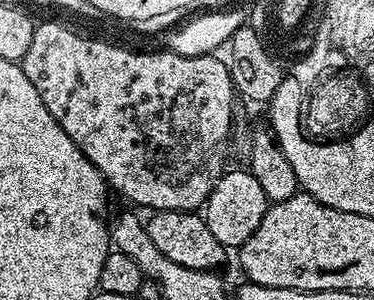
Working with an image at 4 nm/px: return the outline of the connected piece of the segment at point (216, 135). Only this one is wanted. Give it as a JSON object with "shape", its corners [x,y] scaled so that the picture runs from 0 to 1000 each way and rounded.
{"shape":[[[112,77],[96,87],[88,110],[88,140],[78,150],[78,177],[56,203],[56,220],[67,257],[78,257],[78,273],[88,280],[88,297],[99,297],[99,313],[110,320],[110,337],[120,337],[120,363],[131,363],[142,403],[184,443],[195,483],[238,523],[238,537],[262,570],[275,580],[275,597],[286,607],[289,627],[318,650],[332,650],[364,693],[404,690],[406,707],[420,703],[519,703],[529,707],[543,680],[553,673],[559,643],[570,630],[578,597],[599,567],[596,487],[607,477],[607,460],[618,450],[618,393],[628,383],[628,330],[634,307],[626,270],[618,267],[610,213],[594,197],[583,197],[583,180],[543,187],[479,187],[455,163],[406,163],[390,177],[337,170],[321,150],[283,133],[238,133],[187,87],[166,90],[158,77]]]}

